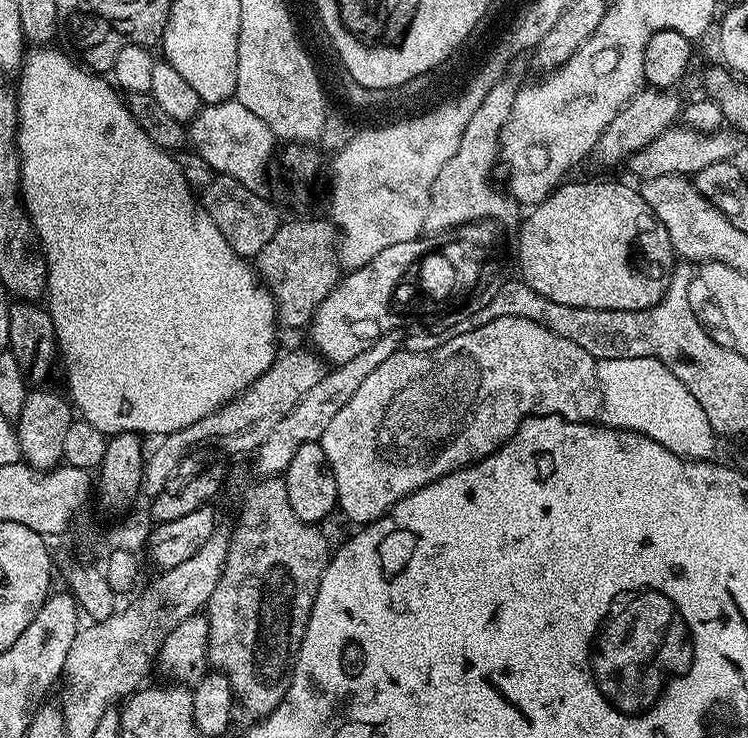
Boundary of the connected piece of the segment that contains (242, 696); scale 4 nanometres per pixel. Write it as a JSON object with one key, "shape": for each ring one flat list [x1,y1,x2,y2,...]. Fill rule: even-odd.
{"shape":[[260,478,257,481,257,484,245,494,244,505,240,508,240,517,236,520,236,528,233,527,231,529,230,550,226,554,224,573,214,590,214,594,207,602,206,615,208,618,208,633,210,634,210,642,208,643,209,665,215,671,221,672,223,676,228,677,228,681,232,687,232,695,235,703,238,705,239,711,241,708,246,715,256,716,252,718,263,718,269,716,283,700,287,700,288,698,288,687,292,681,292,671,296,665,296,655,300,649,302,638,306,634,306,626,312,613,314,598,318,594,320,579,330,559,330,549,317,525,302,522,302,518,298,518,298,514,294,514,294,509,290,507,290,498,286,494,286,486,283,479]]}

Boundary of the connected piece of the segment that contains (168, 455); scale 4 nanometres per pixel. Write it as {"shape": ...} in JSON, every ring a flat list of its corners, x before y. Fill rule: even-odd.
{"shape":[[296,348,293,352,281,351,270,370,266,370,266,374,257,378,240,396,235,396,229,404,221,404,220,409,194,422,194,426,186,426,186,430,178,430,163,437,153,452,151,449,144,465,143,495,148,498,157,496,162,486,178,475,181,471,180,463,199,444,217,444,228,452,255,453,262,442,270,438,270,430,274,430,274,426,278,426,278,422,282,422,282,418,294,410,299,400,306,398,306,390,322,382,326,371,325,361,315,351,305,348]]}

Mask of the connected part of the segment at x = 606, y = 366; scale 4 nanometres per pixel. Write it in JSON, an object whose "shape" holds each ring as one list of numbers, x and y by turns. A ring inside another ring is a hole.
{"shape":[[610,358,596,361,596,373,602,390,602,420,607,427,625,428,646,438,654,438,666,450,687,460,706,460,713,454,718,437,706,418,706,410,698,406,698,398,670,374,662,362,646,358]]}

